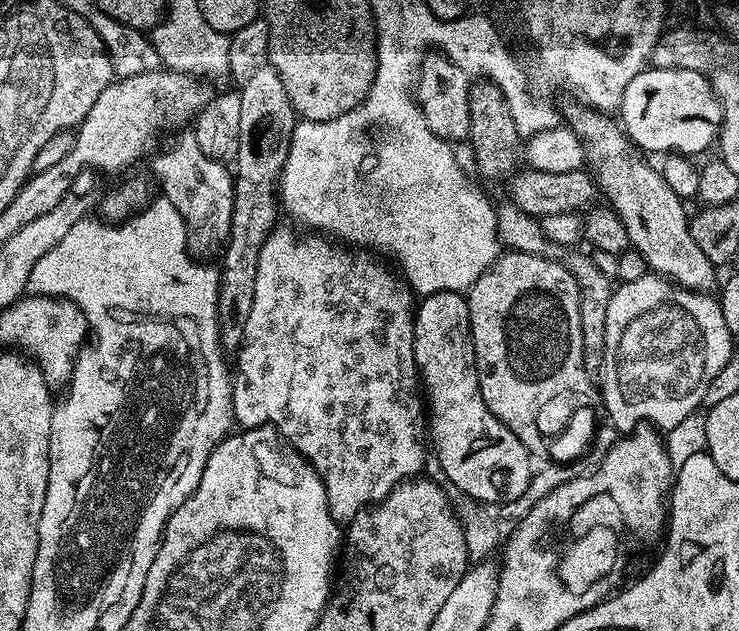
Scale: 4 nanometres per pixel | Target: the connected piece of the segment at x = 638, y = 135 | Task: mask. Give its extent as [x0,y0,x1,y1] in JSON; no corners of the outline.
[618,67,723,158]

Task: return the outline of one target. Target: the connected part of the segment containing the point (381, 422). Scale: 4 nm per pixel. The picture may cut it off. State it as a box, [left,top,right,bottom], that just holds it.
[231,227,426,526]

